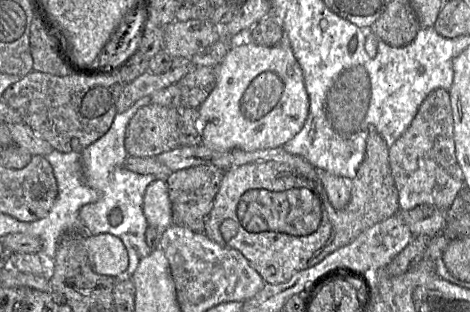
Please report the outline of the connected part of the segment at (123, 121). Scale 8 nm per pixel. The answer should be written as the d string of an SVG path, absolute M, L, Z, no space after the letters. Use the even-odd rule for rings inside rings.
M145 96L137 100L125 112L117 113L105 135L81 152L85 182L99 193L99 199L81 207L80 220L90 235L109 233L123 241L129 256L126 277L131 277L141 260L153 251L145 238L148 222L143 213L143 199L147 186L156 180L156 176L137 174L124 166L127 158L124 144L127 125L138 109L149 104L151 104L151 96ZM115 207L120 208L124 215L123 222L118 226L112 226L109 222L109 214Z

